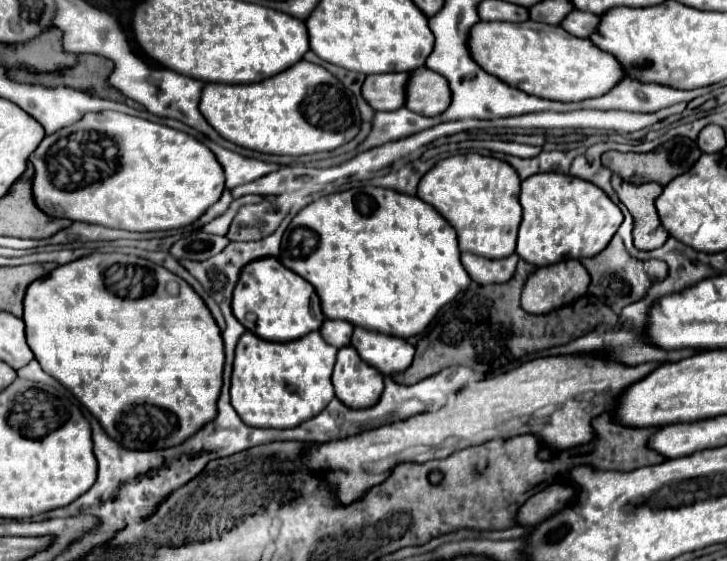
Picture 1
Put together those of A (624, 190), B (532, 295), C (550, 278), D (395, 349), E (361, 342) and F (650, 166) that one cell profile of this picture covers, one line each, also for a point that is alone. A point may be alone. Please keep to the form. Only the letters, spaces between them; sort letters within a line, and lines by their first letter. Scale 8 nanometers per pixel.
A
B C
D E
F

